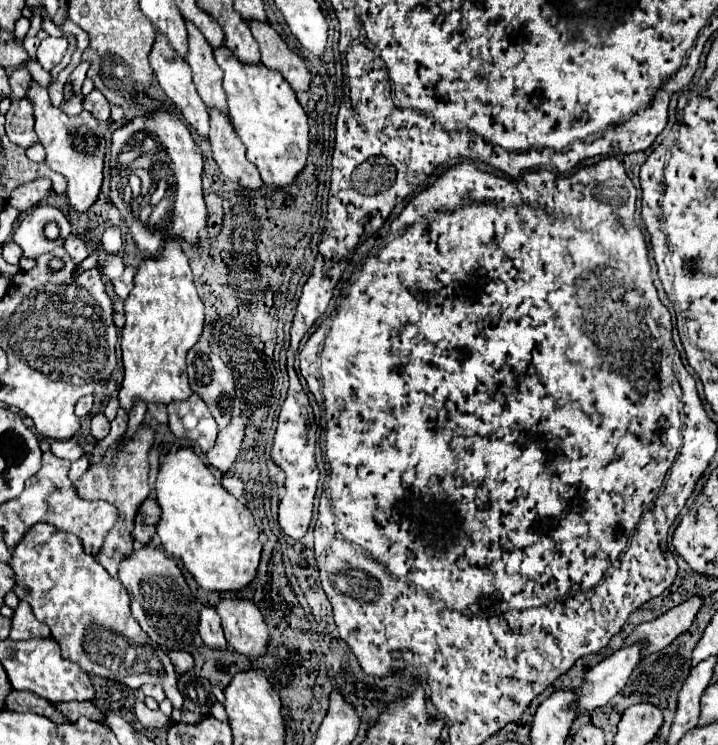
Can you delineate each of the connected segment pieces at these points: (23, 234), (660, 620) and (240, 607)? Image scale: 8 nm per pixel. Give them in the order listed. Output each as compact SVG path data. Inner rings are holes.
M38 204L34 210L24 214L20 222L16 224L12 232L12 240L24 250L26 258L38 258L44 252L54 250L56 246L62 246L66 236L72 232L68 218L62 214L62 210L50 206L50 204ZM48 222L56 222L60 228L58 240L48 240L44 236L44 226Z
M698 596L682 602L680 606L668 610L666 614L658 616L656 620L636 626L632 630L632 634L626 636L622 646L632 646L636 642L644 642L642 658L664 650L666 646L672 644L672 640L676 640L682 632L686 632L692 626L700 606L702 606L702 598L698 598Z
M220 600L216 604L216 612L222 618L222 630L230 648L248 658L256 658L266 652L268 630L254 602Z

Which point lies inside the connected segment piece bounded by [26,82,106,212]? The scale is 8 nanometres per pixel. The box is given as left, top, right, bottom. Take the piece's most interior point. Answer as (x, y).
(74, 145)

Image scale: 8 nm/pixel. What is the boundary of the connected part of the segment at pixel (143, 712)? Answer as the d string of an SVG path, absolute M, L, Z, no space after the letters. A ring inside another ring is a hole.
M136 700L136 718L144 728L166 728L170 724L170 718L164 716L160 710L150 710L142 700Z

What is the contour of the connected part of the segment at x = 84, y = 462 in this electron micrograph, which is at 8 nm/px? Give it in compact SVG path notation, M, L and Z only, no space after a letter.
M84 454L84 456L80 456L76 462L72 462L72 466L70 466L70 480L72 482L76 482L84 472L86 472L86 468L90 466L90 462L88 462L88 456Z

